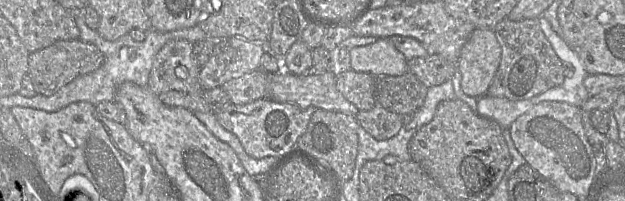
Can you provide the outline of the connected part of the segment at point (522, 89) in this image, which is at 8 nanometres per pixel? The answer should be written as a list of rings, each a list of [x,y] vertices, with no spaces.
[[[505,18],[493,31],[501,47],[501,61],[486,94],[524,100],[563,84],[568,68],[544,35],[538,18],[521,21]]]

